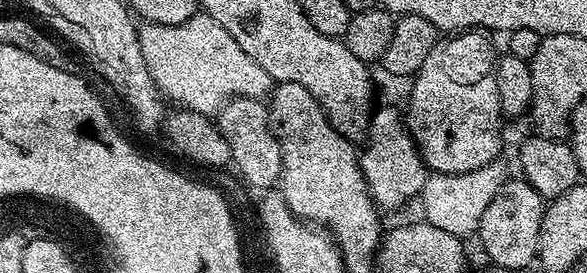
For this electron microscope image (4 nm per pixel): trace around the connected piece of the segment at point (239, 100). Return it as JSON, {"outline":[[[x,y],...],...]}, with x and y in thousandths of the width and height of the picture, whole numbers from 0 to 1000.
{"outline":[[[397,355],[370,418],[370,454],[383,524],[390,524],[394,542],[394,582],[399,615],[407,615],[407,634],[443,700],[460,696],[460,678],[474,681],[482,645],[482,601],[479,597],[479,553],[472,509],[462,487],[462,432],[458,399],[446,366],[431,355]]]}

